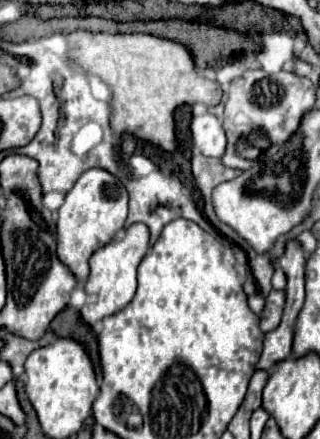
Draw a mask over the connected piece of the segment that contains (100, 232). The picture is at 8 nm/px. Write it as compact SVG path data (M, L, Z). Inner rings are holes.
M103 169L85 171L67 191L63 205L57 211L57 257L77 277L85 281L89 275L89 257L113 235L123 229L127 219L127 189L123 183Z

